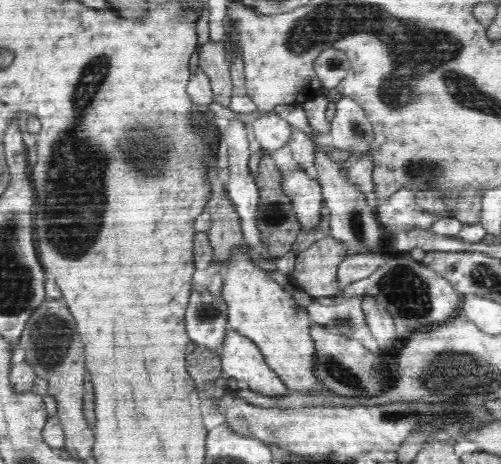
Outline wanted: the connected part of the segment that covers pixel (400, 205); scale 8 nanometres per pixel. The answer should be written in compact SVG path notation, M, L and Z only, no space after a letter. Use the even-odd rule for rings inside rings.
M399 188L388 200L376 209L377 221L386 234L409 231L412 227L430 228L440 215L421 210L414 200L414 192L408 188Z

